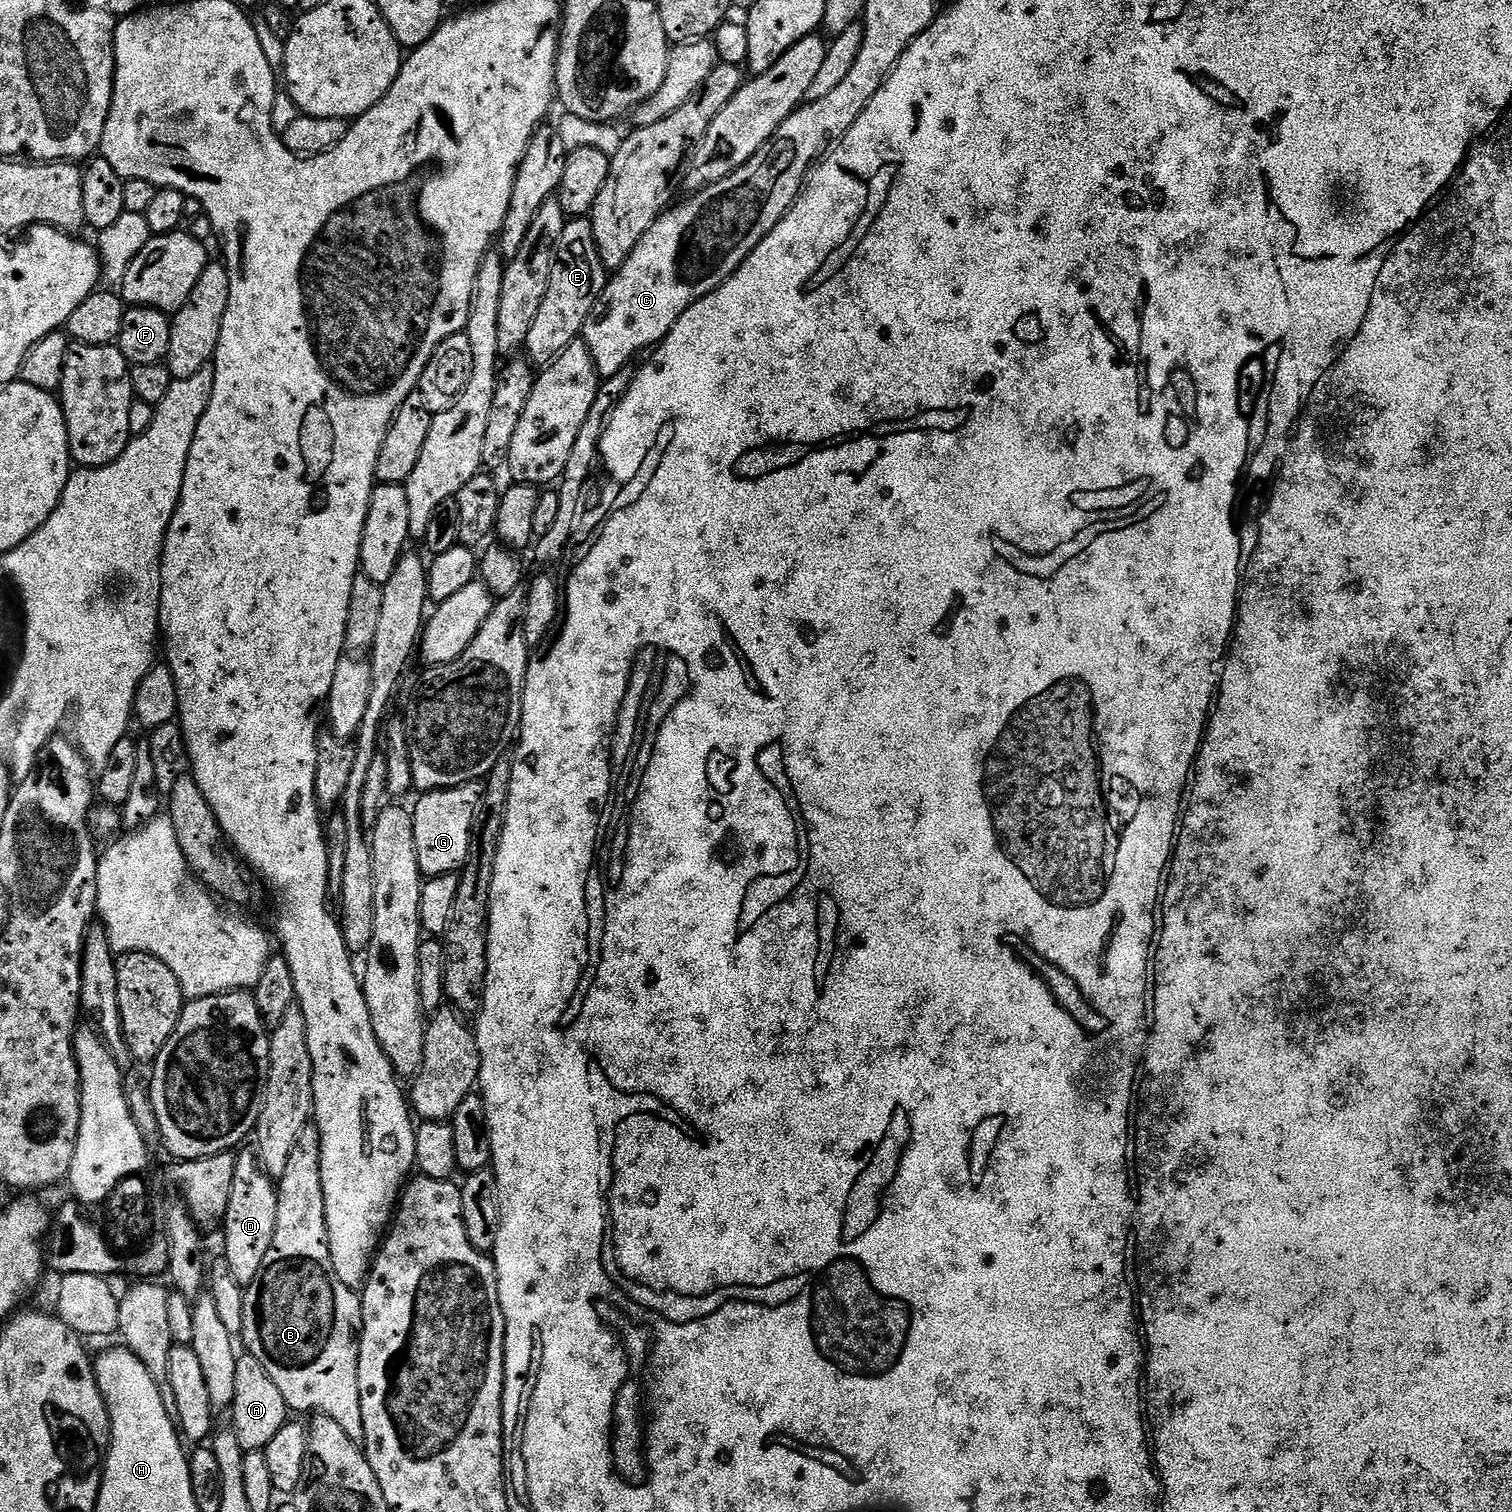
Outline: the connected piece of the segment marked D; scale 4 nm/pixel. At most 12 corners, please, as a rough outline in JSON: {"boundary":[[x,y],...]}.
{"boundary":[[255,1151],[240,1152],[222,1259],[254,1282],[274,1242],[278,1194]]}

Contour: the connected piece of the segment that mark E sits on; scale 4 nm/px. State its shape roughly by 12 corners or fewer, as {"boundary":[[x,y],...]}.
{"boundary":[[569,219],[524,343],[551,364],[581,339],[606,269],[591,219]]}

